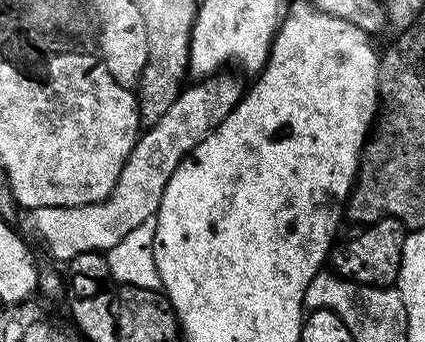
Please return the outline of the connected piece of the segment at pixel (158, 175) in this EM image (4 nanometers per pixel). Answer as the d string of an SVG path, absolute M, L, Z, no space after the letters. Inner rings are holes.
M228 74L205 76L192 82L196 84L189 83L185 87L174 102L174 106L170 106L170 110L166 110L166 114L162 114L162 118L158 118L158 122L154 122L147 129L148 133L145 136L143 133L137 139L136 145L130 150L130 154L114 182L112 193L105 200L99 200L97 204L83 204L73 208L42 206L31 209L25 215L28 216L24 220L25 226L44 243L45 250L54 259L67 262L78 258L78 254L83 252L107 253L108 249L118 246L118 242L122 242L122 238L126 238L126 234L130 234L130 230L149 223L155 217L156 210L160 205L160 198L166 188L166 182L170 180L170 174L180 165L188 152L194 150L194 146L198 146L198 142L202 142L206 138L206 134L214 131L236 109L236 103L240 101L242 87L240 88L239 78L224 75Z

